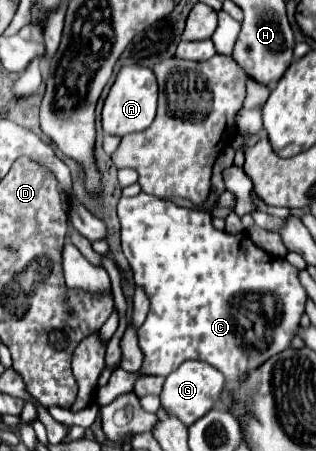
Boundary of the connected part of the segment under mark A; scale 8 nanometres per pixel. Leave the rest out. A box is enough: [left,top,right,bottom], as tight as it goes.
[103,65,157,135]

